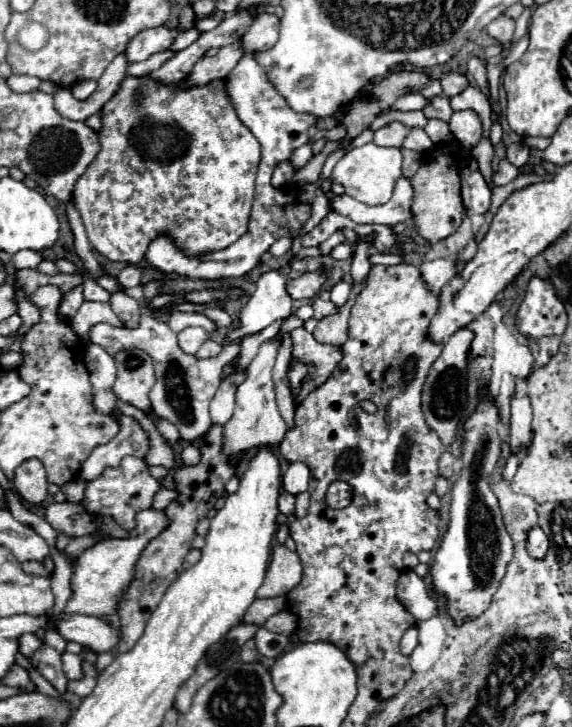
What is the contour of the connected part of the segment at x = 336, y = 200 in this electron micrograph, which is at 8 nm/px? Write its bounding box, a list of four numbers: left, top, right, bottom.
[327,178,413,226]

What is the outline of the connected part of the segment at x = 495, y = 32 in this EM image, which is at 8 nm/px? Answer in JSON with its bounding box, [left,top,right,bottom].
[487,14,515,44]

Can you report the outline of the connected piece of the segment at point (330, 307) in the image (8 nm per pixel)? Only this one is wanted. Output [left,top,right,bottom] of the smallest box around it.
[313,298,339,320]

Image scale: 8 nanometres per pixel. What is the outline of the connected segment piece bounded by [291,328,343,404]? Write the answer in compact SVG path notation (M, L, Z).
M305 328L293 330L291 340L293 340L293 358L311 364L311 376L305 382L301 394L295 398L295 404L299 404L313 388L319 388L331 376L331 372L343 360L343 352L339 346L317 342L313 334L309 334Z

